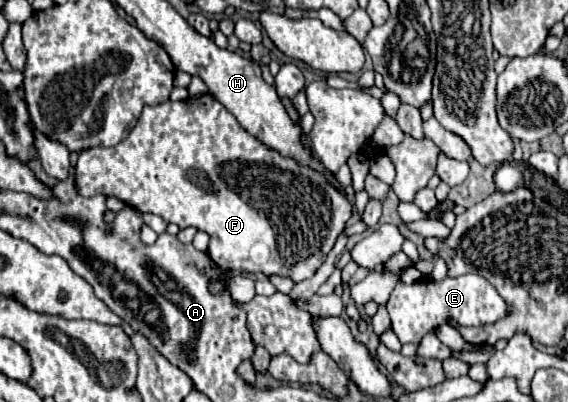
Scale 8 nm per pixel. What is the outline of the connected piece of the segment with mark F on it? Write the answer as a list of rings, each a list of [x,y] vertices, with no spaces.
[[[208,93],[198,97],[198,99],[184,99],[184,101],[164,101],[158,103],[154,107],[146,105],[146,109],[142,109],[142,115],[136,123],[136,127],[130,131],[130,135],[120,141],[114,147],[94,147],[84,151],[78,157],[78,193],[84,197],[92,197],[92,195],[106,195],[106,197],[118,197],[120,201],[124,201],[126,205],[134,207],[140,213],[154,213],[158,217],[162,217],[166,223],[176,223],[180,229],[186,227],[196,227],[198,231],[208,233],[210,237],[210,245],[208,245],[208,253],[212,257],[214,263],[218,263],[220,267],[224,267],[226,271],[236,271],[236,273],[264,273],[264,275],[282,275],[282,277],[290,277],[294,283],[300,283],[304,279],[310,279],[318,267],[324,263],[328,251],[334,247],[338,235],[344,231],[346,221],[352,215],[352,207],[348,203],[348,199],[338,193],[326,179],[324,175],[300,167],[296,161],[282,157],[278,151],[270,151],[268,147],[264,147],[256,137],[252,137],[246,129],[240,127],[240,123],[236,121],[236,117],[226,111],[226,107],[222,103],[218,103],[214,97],[210,97]]]

